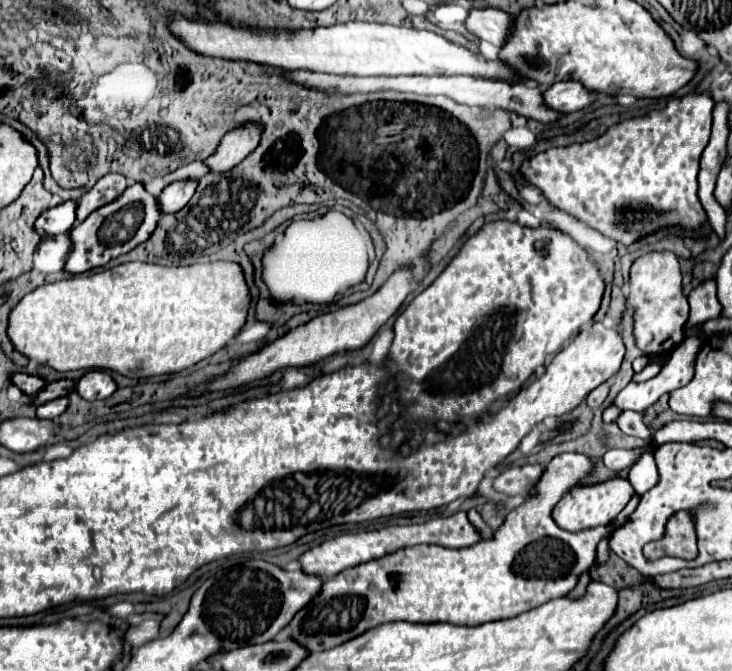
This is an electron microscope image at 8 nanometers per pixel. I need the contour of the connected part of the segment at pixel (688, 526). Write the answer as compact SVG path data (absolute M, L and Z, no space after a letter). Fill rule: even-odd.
M680 511L670 517L666 525L666 535L660 541L654 541L652 545L644 547L644 557L658 559L662 555L694 555L694 529L692 519L686 511Z

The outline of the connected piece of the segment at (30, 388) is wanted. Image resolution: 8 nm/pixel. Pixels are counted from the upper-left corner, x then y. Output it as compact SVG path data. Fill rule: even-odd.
M14 373L12 375L12 383L24 393L24 395L36 395L44 385L46 381L40 379L40 377L30 377L30 375L24 375L24 373Z

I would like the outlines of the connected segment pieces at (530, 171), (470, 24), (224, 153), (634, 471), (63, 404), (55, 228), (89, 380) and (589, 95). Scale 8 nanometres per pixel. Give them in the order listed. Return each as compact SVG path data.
M710 91L688 93L670 99L664 109L620 121L592 141L550 147L544 153L536 153L520 165L520 173L530 185L542 191L550 205L572 213L582 223L624 245L662 229L680 227L686 231L700 231L708 223L708 215L698 201L698 169L700 155L710 141L712 109L714 99Z
M486 7L486 9L470 9L466 17L466 29L480 41L488 41L500 47L506 41L506 35L512 29L512 17L500 9Z
M248 121L248 125L240 125L240 129L228 131L222 137L216 153L212 153L206 159L206 163L210 165L212 171L218 171L218 173L232 169L248 153L252 153L258 147L262 131L264 131L264 127L256 121Z
M648 449L630 469L628 481L632 483L634 491L638 495L642 495L644 491L652 489L652 485L656 485L658 481L658 469L656 469L656 461L652 459L652 449Z
M60 397L60 399L54 399L50 403L44 403L38 407L38 417L40 419L50 419L54 421L56 417L60 417L68 407L68 399L66 397Z
M64 201L44 211L36 221L36 229L44 229L46 235L60 235L68 233L74 221L76 221L76 201Z
M88 371L80 381L76 381L76 391L88 401L106 399L116 391L116 381L104 371Z
M560 81L542 93L544 105L556 113L572 113L594 101L594 93L578 81Z

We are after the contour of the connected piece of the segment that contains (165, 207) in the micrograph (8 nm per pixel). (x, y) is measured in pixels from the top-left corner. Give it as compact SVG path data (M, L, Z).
M184 179L170 183L158 197L162 213L174 213L182 209L196 191L196 179Z

